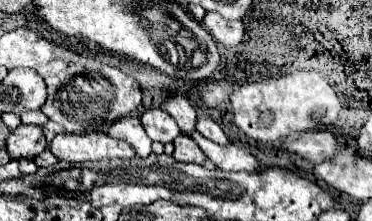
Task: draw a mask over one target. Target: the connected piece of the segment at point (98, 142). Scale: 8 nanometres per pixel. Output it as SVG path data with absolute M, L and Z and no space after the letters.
M58 133L48 149L60 159L68 163L86 163L98 161L104 157L134 157L134 149L120 139L112 139L106 133Z

